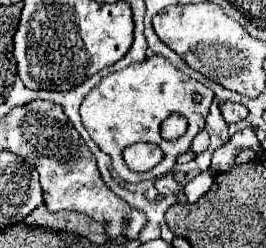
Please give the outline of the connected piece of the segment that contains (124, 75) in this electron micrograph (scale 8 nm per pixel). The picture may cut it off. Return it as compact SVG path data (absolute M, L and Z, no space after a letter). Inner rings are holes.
M154 55L150 59L144 59L140 63L134 63L126 69L120 69L108 77L104 77L100 81L100 85L96 85L90 91L90 95L82 101L80 115L82 115L82 123L88 131L88 135L92 137L92 141L104 153L108 153L112 157L114 169L118 171L118 175L130 183L136 183L136 181L144 181L144 179L156 179L156 177L162 177L164 173L172 171L176 157L186 153L190 149L190 143L196 137L196 133L204 129L212 99L214 99L214 93L206 85L202 85L196 79L178 71L166 57ZM194 95L202 95L202 101L196 103ZM172 113L184 115L188 119L188 133L184 133L180 139L166 141L160 137L160 125ZM138 141L156 143L164 153L162 161L154 169L144 171L144 173L136 173L136 171L128 169L122 159L122 151L128 145L134 145Z

